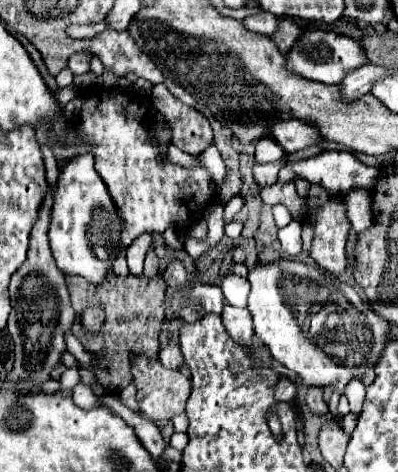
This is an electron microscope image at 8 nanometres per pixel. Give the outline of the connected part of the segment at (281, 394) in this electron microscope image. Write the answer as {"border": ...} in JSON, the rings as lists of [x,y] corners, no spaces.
{"border":[[[280,376],[280,382],[278,382],[278,386],[276,386],[276,400],[278,400],[278,402],[284,400],[284,402],[288,402],[288,404],[294,406],[296,396],[298,396],[296,384],[292,384],[286,376]]]}

